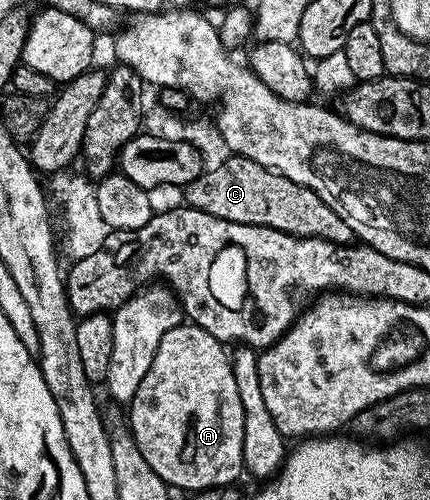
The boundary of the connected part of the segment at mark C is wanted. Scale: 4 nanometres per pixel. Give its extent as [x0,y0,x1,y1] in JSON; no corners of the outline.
[184,154,356,243]

